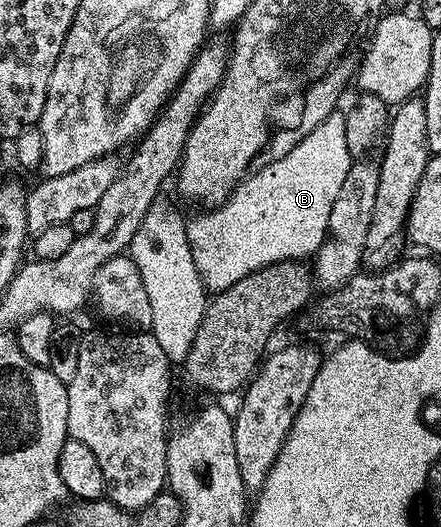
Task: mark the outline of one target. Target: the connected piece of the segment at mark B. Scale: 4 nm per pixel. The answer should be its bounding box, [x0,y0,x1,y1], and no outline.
[186,112,352,291]

